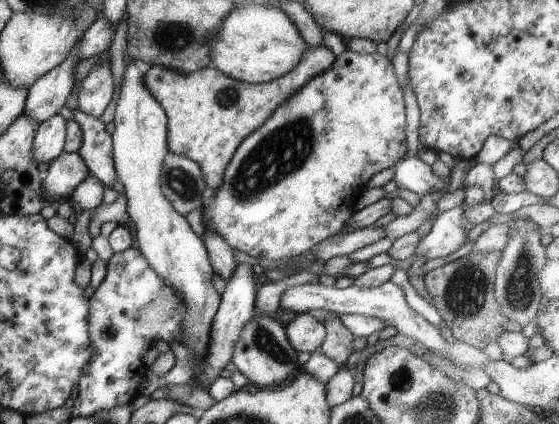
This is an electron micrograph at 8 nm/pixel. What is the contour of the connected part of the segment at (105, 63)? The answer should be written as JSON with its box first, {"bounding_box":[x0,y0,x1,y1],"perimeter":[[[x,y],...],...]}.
{"bounding_box":[77,51,114,118],"perimeter":[[[106,51],[100,53],[100,58],[102,60],[98,60],[94,68],[89,68],[90,72],[80,82],[77,93],[78,110],[96,118],[106,110],[114,92],[114,80],[110,74],[110,61]]]}

